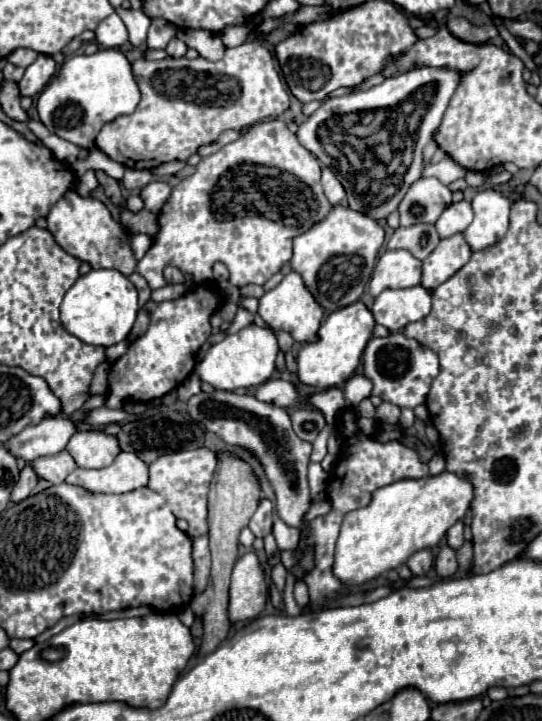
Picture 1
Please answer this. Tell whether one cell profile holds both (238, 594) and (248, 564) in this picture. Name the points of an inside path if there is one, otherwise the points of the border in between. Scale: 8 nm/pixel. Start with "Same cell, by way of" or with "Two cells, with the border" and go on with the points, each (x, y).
Same cell, by way of (241, 579)

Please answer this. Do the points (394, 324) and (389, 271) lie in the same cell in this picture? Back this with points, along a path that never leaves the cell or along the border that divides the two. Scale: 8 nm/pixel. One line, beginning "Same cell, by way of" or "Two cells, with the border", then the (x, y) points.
Two cells, with the border (372, 299), (377, 298), (384, 290), (406, 289), (409, 287), (416, 287), (420, 284)

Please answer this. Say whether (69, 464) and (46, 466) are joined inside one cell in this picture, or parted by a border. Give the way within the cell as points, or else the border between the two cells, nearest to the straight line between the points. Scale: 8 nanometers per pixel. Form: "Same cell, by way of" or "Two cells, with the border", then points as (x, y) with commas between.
Same cell, by way of (57, 466)

